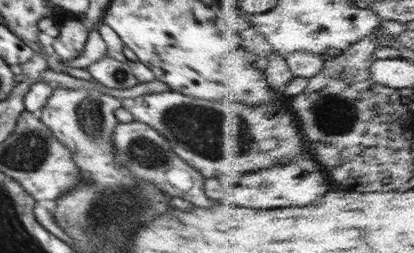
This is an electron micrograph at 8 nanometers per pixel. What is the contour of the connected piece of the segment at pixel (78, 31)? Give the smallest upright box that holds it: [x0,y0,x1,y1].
[53,20,89,62]

